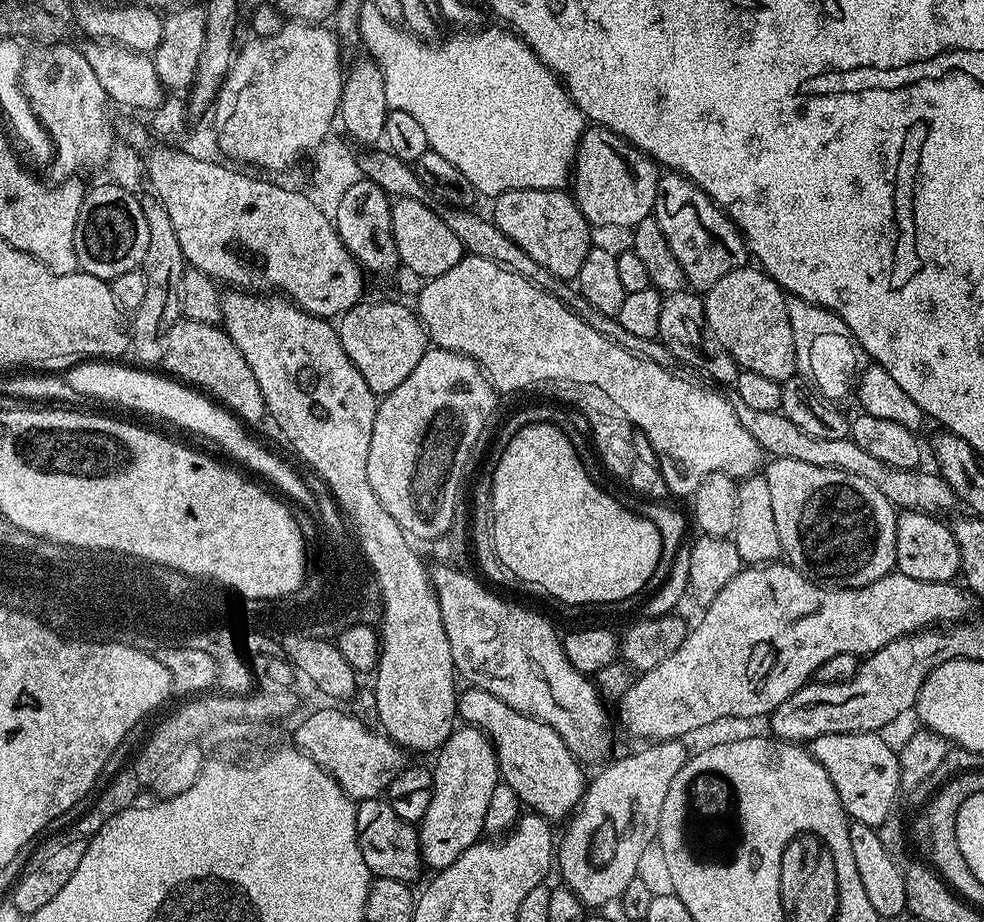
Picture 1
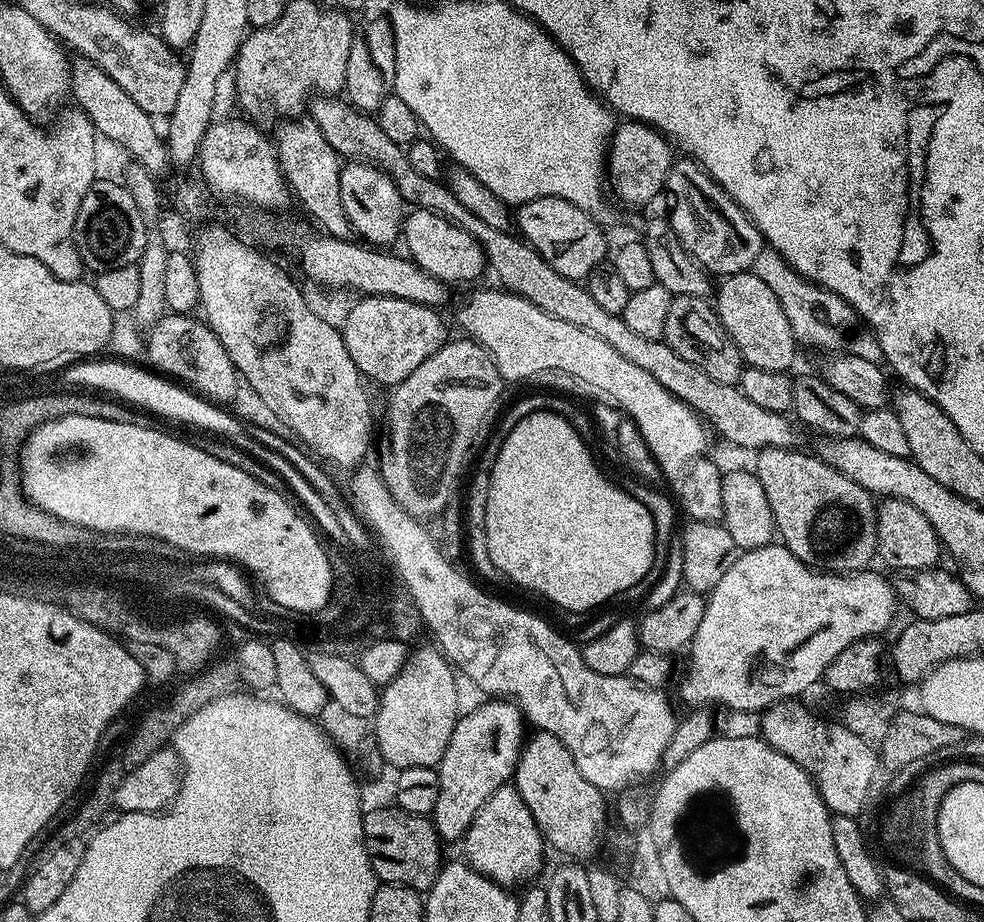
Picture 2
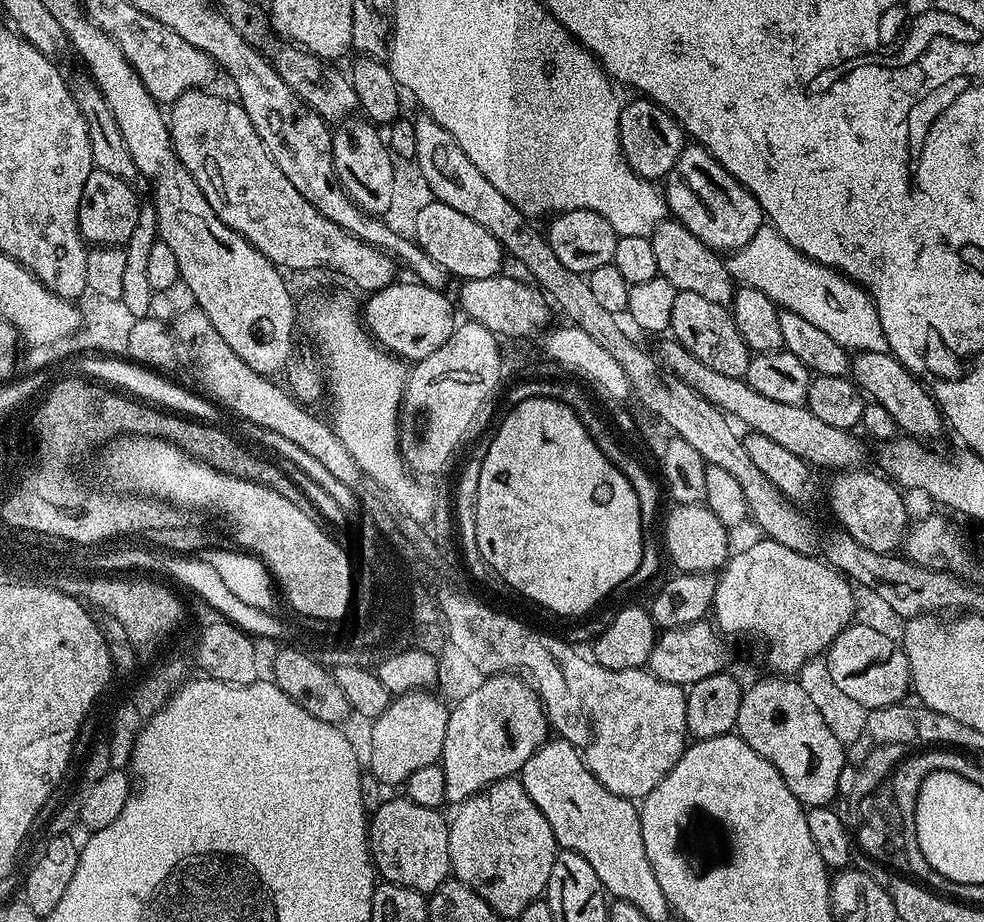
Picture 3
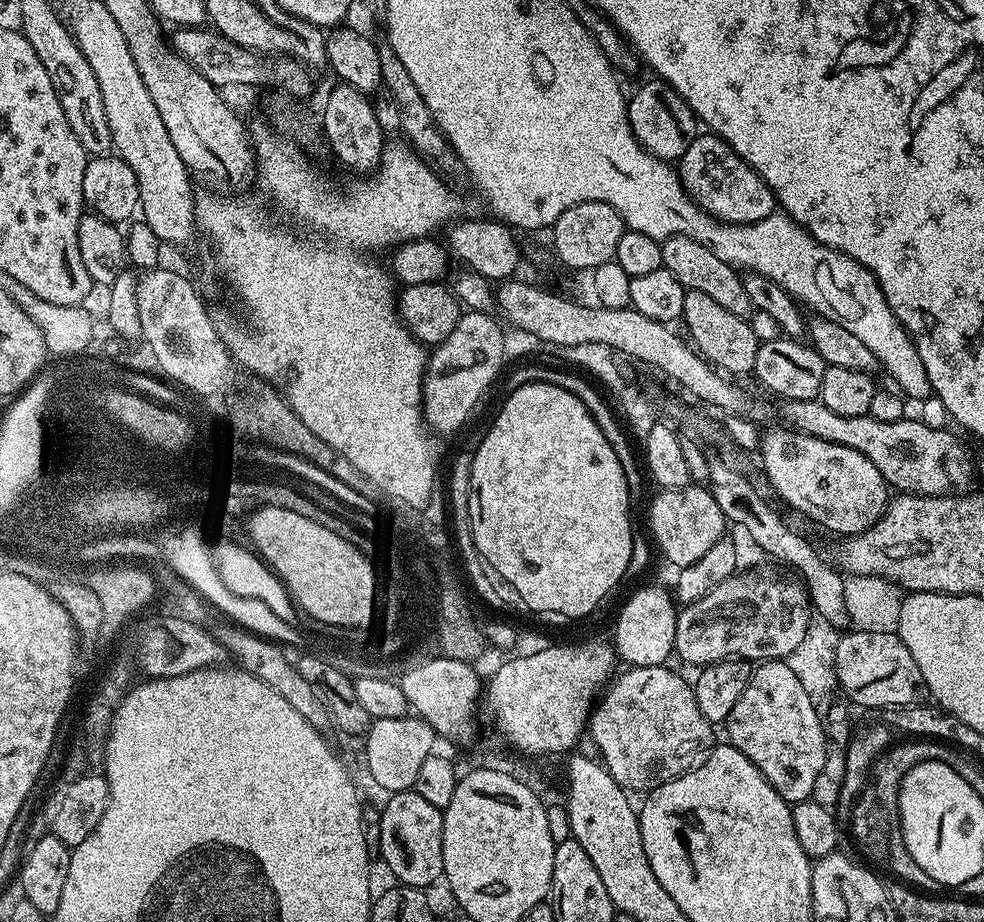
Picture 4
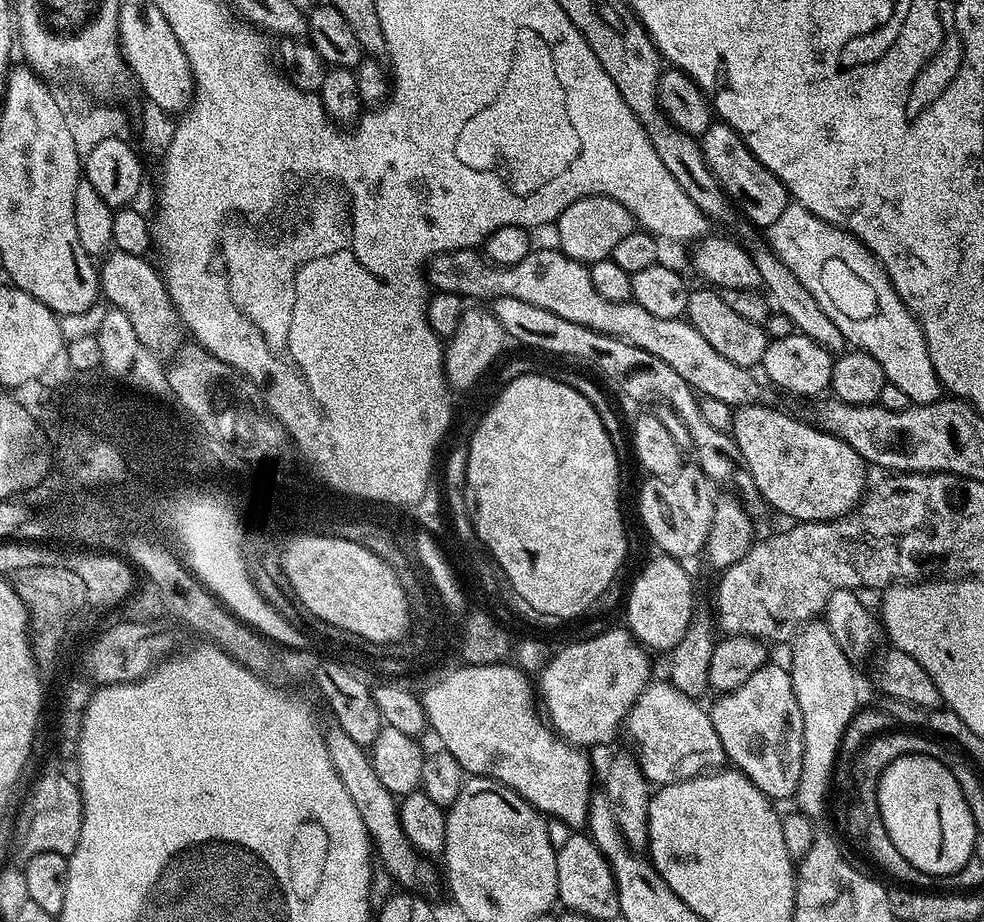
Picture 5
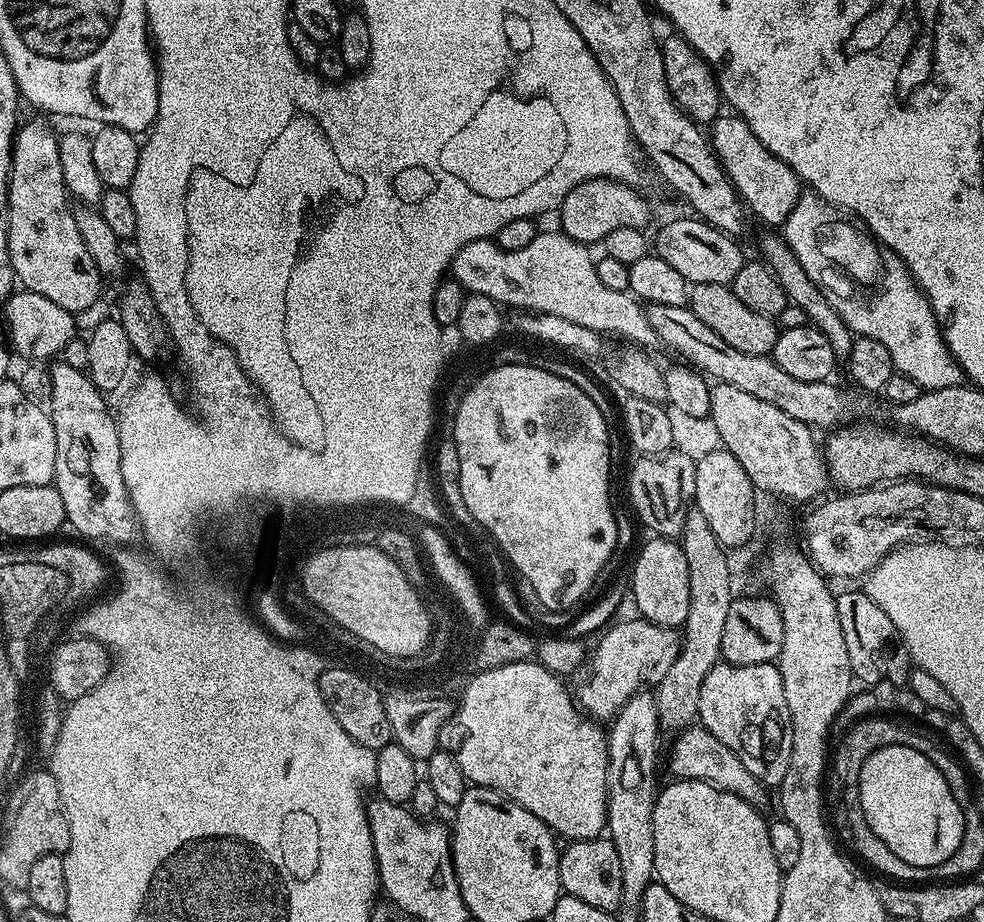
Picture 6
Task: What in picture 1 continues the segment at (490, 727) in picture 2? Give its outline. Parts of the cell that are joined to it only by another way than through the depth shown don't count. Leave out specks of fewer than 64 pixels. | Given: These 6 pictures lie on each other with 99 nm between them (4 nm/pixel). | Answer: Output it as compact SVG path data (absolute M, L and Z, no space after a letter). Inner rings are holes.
M457 727L435 756L430 810L426 810L418 831L420 853L425 865L429 869L439 870L450 866L450 862L457 860L481 839L490 794L494 794L494 786L501 783L501 779L492 741L478 728Z

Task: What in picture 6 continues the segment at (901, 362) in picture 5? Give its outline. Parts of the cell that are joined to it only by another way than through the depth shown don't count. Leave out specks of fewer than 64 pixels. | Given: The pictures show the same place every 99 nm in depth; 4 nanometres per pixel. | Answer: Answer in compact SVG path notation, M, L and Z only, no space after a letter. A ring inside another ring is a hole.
M804 190L801 191L794 210L790 212L790 218L782 226L782 237L801 262L806 274L819 283L819 288L824 292L830 306L841 315L853 334L882 342L882 346L890 350L890 358L894 358L897 372L906 374L923 391L942 390L946 386L961 383L965 379L964 371L948 352L930 302L916 285L916 280L906 270L898 254L884 247L867 227L861 226L855 219L832 220L832 215L834 209L831 204L820 199L815 192Z

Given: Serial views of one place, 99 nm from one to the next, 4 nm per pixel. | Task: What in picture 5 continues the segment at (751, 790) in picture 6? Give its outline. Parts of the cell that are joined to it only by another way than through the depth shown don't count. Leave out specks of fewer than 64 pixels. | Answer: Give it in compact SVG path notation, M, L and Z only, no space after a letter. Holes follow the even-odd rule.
M650 682L644 688L644 693L634 702L634 706L628 712L626 732L632 739L634 755L640 761L642 774L647 778L649 785L663 786L689 780L695 776L705 775L721 767L725 763L722 742L719 741L718 733L714 730L714 723L709 716L709 709L700 705L699 699L682 694L682 690L675 688L671 682L656 684Z

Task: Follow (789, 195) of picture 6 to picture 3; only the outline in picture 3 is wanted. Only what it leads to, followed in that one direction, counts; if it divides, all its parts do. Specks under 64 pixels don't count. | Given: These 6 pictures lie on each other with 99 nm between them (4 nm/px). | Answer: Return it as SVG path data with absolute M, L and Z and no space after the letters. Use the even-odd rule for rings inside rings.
M700 144L685 145L675 166L664 178L666 203L669 213L680 221L690 234L694 234L708 248L721 254L737 252L760 228L765 227L764 205L758 203L754 194L742 186L728 170Z

